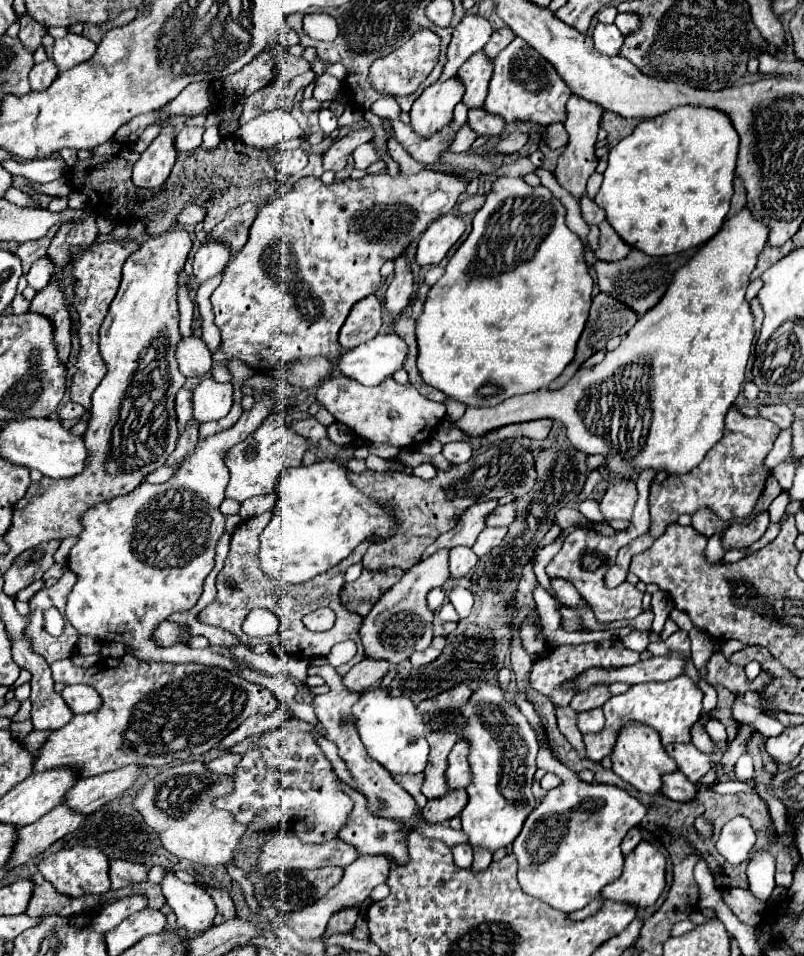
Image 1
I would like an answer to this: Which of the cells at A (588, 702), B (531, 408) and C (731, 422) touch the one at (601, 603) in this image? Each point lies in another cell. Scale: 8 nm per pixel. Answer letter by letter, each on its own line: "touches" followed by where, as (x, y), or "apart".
A: apart
B: touches (646, 468)
C: touches (629, 542)

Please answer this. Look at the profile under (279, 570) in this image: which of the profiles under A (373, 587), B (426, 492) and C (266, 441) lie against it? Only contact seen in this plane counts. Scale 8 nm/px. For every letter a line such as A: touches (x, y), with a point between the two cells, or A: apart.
A: apart
B: touches (377, 502)
C: touches (281, 472)

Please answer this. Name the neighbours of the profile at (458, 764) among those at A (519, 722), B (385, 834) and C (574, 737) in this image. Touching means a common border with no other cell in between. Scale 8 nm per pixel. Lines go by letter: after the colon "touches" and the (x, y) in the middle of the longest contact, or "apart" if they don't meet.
A: touches (467, 759)
B: apart
C: apart

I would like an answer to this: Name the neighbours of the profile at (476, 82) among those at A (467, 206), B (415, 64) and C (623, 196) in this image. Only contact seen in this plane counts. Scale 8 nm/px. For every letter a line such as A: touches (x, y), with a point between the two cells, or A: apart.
A: apart
B: apart
C: apart

